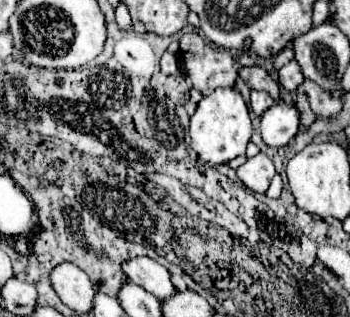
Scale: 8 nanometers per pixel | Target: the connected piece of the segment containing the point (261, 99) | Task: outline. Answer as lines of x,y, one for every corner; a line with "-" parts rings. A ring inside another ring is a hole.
252,91
252,101
250,101
250,105
252,105
254,115
260,117
268,107
274,105
274,99
272,99
268,93
264,93
264,91

